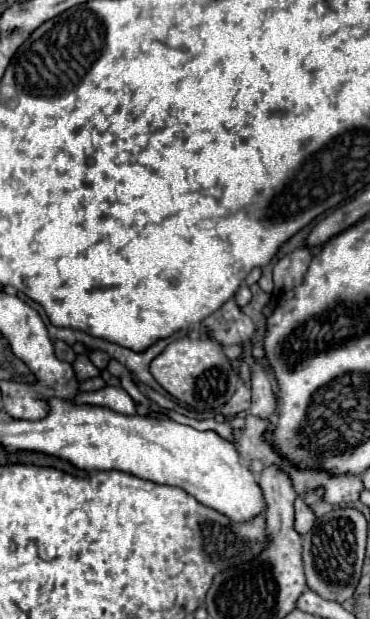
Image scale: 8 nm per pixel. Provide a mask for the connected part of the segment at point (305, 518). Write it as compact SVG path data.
M294 502L294 508L296 508L296 532L304 536L314 524L314 512L304 502Z

